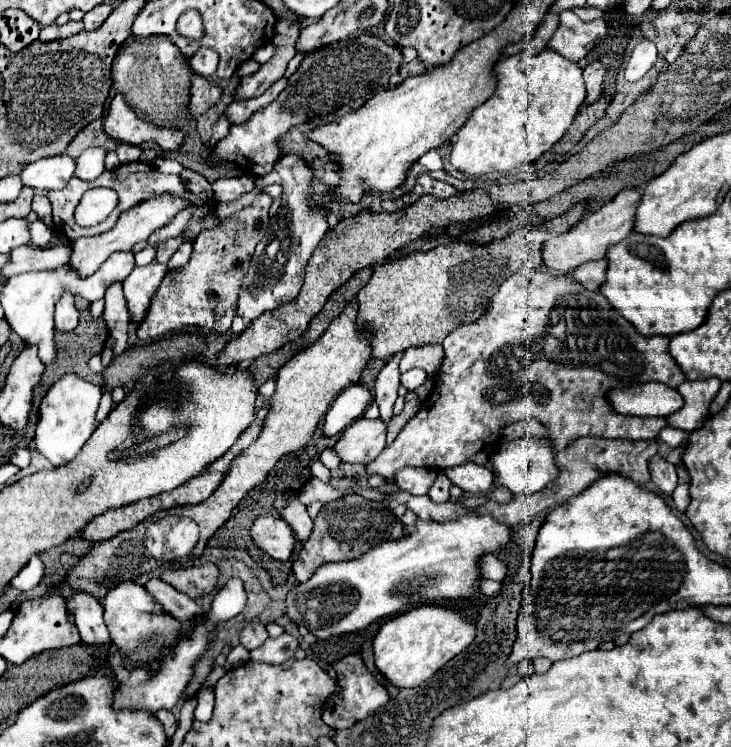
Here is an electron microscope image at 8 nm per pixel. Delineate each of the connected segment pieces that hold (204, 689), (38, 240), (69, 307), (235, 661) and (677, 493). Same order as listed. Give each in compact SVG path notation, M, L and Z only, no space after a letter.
M202 684L198 690L198 706L194 710L194 718L208 722L212 718L212 710L214 710L214 688Z
M36 220L30 226L30 234L32 234L32 246L36 246L36 248L44 248L52 238L52 230L48 230L46 224L42 224L40 220Z
M64 292L56 302L54 324L56 330L74 330L78 326L78 310L74 306L74 296L70 292Z
M238 644L238 646L234 646L232 648L232 652L228 654L228 658L226 658L226 670L234 670L234 668L238 668L238 666L242 666L244 662L246 662L246 658L248 658L248 652Z
M678 484L678 486L676 486L676 490L674 490L674 494L672 494L672 498L674 498L674 504L676 504L676 508L678 508L680 512L684 512L684 510L688 508L688 504L690 504L688 484Z

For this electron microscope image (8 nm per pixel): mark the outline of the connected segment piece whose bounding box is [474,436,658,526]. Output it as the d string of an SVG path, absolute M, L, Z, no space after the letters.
M586 436L584 440L576 440L576 444L570 444L568 448L560 450L554 456L554 462L558 466L558 478L548 484L542 492L532 494L532 496L514 496L514 500L510 504L496 504L496 502L488 502L486 506L474 510L478 514L490 514L500 522L506 522L510 526L522 526L528 524L538 512L546 510L546 508L556 508L560 504L564 504L568 498L578 496L580 492L584 492L586 488L590 488L596 482L596 474L598 476L606 476L606 474L620 474L624 478L630 478L632 482L644 486L650 480L650 472L648 472L648 460L658 452L658 444L656 440L608 440L608 438L594 438L594 436Z

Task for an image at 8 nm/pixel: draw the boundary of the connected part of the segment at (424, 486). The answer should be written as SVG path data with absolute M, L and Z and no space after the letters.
M402 468L394 476L394 484L400 490L406 490L414 496L428 494L434 480L436 480L436 470L432 468Z

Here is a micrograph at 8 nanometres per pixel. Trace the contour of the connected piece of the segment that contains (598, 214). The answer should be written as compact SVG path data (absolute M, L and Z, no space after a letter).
M626 188L612 202L604 204L600 210L582 216L582 220L570 232L566 232L564 236L554 236L552 240L548 240L548 244L544 244L544 252L542 252L544 264L550 270L560 270L568 274L590 260L604 260L608 248L618 244L632 232L638 202L640 202L640 192L634 188Z

